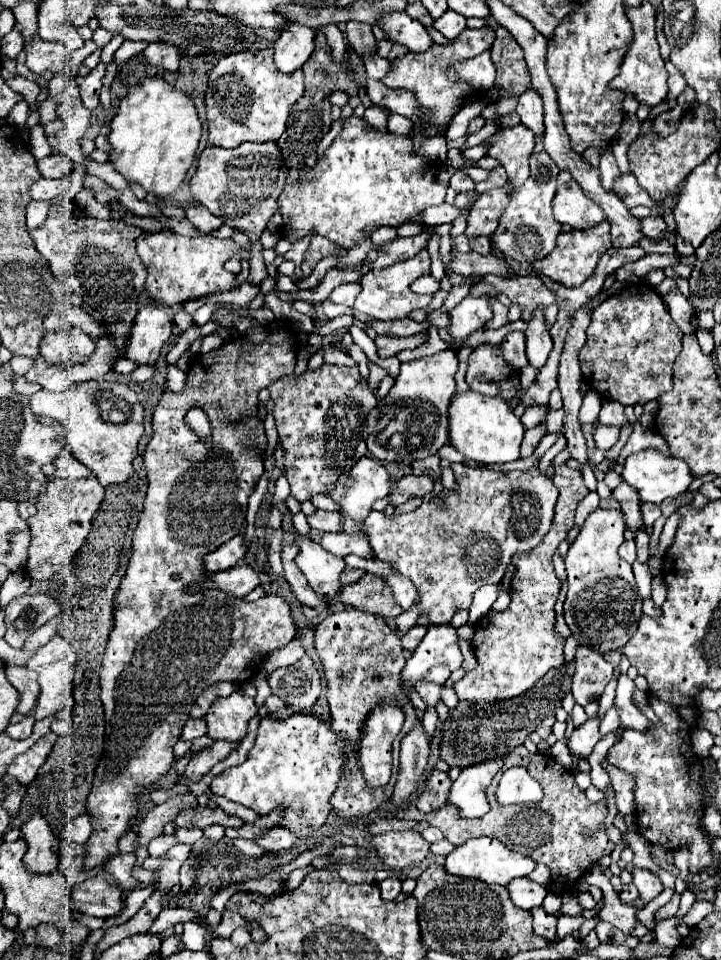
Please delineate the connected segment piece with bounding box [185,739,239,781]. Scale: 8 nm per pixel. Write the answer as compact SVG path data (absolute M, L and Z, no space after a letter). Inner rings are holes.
M213 741L209 747L203 747L195 757L189 761L185 775L189 775L193 781L199 781L205 773L211 771L211 767L219 761L223 761L231 751L239 747L237 741Z

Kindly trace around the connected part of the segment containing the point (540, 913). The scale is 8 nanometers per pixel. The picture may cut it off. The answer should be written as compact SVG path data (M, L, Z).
M535 907L531 909L533 915L533 931L541 937L545 937L547 941L555 939L555 925L557 925L557 917L545 913L543 907Z

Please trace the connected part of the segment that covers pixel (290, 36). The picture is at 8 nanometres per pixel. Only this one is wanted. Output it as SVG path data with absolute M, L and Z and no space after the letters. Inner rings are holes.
M293 23L291 27L283 29L273 47L275 49L273 59L275 59L277 69L283 73L293 73L301 69L315 49L313 37L315 37L313 29L305 25Z

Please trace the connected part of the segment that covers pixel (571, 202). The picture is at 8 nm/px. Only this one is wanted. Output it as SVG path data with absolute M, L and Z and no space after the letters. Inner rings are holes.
M561 171L557 177L553 215L559 223L573 229L591 229L607 219L603 209L581 191L577 181L567 171Z

